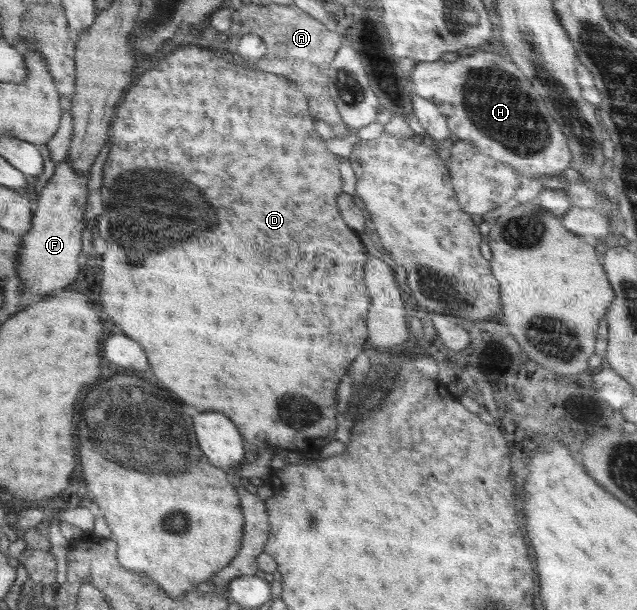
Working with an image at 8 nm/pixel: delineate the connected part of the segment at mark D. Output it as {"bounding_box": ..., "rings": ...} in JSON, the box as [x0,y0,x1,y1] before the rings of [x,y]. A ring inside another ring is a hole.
{"bounding_box":[98,45,370,452],"rings":[[[181,45],[172,51],[172,55],[166,57],[168,61],[162,59],[158,67],[140,75],[138,83],[124,97],[124,103],[121,100],[117,104],[116,119],[112,121],[110,127],[112,147],[102,171],[103,212],[100,215],[102,229],[98,229],[102,239],[106,235],[106,243],[110,247],[104,255],[104,261],[100,261],[100,265],[104,265],[102,307],[130,339],[138,341],[144,347],[156,379],[160,379],[164,387],[174,391],[184,403],[194,405],[200,411],[222,411],[234,421],[240,435],[252,445],[298,447],[294,449],[296,452],[302,451],[302,447],[316,447],[316,445],[322,447],[330,443],[328,439],[334,439],[334,431],[338,427],[334,419],[338,413],[334,395],[340,377],[346,373],[346,367],[367,350],[367,343],[364,345],[364,341],[369,336],[366,329],[366,313],[370,305],[370,295],[362,283],[366,249],[362,241],[354,235],[354,231],[346,227],[336,207],[336,197],[342,193],[342,179],[340,179],[336,155],[326,149],[320,135],[314,131],[312,115],[308,111],[308,101],[304,93],[300,93],[300,87],[294,85],[290,79],[226,63],[218,59],[212,51],[208,51],[208,48],[194,45]],[[126,171],[128,171],[128,209],[126,209]]]}

